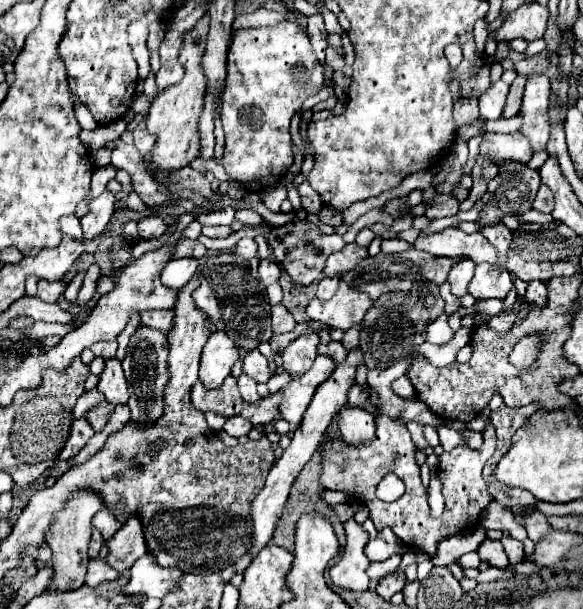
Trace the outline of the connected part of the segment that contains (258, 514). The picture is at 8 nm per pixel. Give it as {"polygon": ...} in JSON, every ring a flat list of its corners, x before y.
{"polygon":[[354,349,348,353,346,361,342,365,338,365,332,373,332,377,328,377,318,389,316,389,316,395,300,423,300,427,294,431,292,435,292,443,290,447,284,451,284,455,274,463,274,467,270,469,268,473,268,479,266,479,266,485,264,489,258,493,258,497,254,499,252,503,252,521,254,521,254,543,250,547,250,555,258,555,260,549,264,545,268,545,268,541,272,539,272,533,280,521,280,515,282,515,282,509,286,505,286,499,290,495,290,489,292,489,292,483,296,481,298,473,304,469,304,465,312,459,312,455,316,453,316,449,320,447,320,443,324,441,324,435,326,435,326,429,328,425,332,423,334,415,338,413,338,409,342,405,346,405,346,391,354,385,354,375,356,375,356,365,362,361,362,351,360,349]]}

